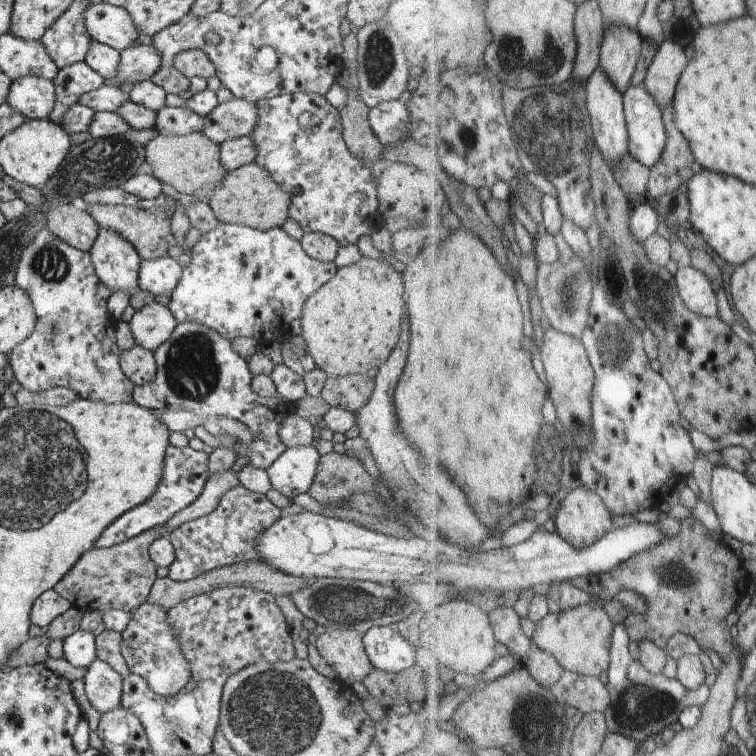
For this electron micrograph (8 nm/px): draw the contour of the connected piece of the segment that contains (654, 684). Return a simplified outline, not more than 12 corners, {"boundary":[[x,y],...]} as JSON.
{"boundary":[[617,623],[607,710],[611,730],[641,743],[705,707],[691,689],[652,672]]}

